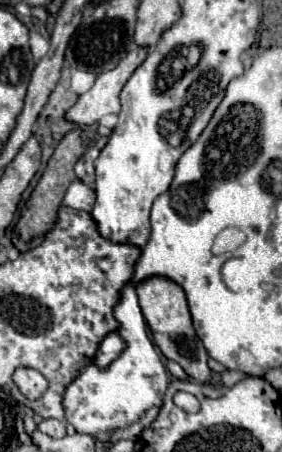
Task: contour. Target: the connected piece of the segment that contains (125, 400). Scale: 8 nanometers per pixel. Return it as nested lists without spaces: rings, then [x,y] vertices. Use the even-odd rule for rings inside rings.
[[[131,280],[119,292],[119,302],[113,306],[113,314],[119,322],[117,334],[125,342],[123,352],[105,368],[87,364],[63,394],[65,418],[79,434],[95,436],[99,432],[129,428],[131,424],[139,422],[147,410],[159,408],[163,404],[163,394],[171,382],[167,368],[163,366],[153,342],[147,336],[147,324],[137,302],[135,284]]]

